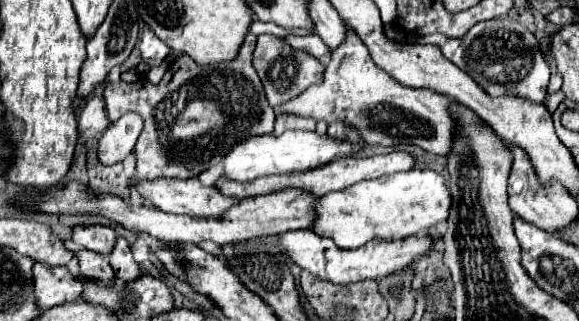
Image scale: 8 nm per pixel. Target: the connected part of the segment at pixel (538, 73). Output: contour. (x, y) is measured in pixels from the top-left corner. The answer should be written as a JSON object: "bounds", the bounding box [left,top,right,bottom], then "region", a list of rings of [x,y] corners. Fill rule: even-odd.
{"bounds":[396,18,550,102],"region":[[[492,18],[488,22],[480,22],[464,38],[448,38],[442,34],[430,34],[416,40],[408,40],[402,36],[396,42],[438,46],[450,62],[454,62],[460,70],[470,74],[490,96],[514,94],[514,96],[530,98],[532,102],[542,102],[546,98],[550,66],[544,60],[544,54],[540,50],[536,36],[528,28],[520,26],[518,22],[510,22],[510,18]]]}

